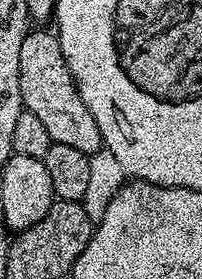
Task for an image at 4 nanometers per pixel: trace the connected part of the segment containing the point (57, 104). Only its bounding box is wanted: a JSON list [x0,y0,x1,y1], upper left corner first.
[18,29,104,155]

